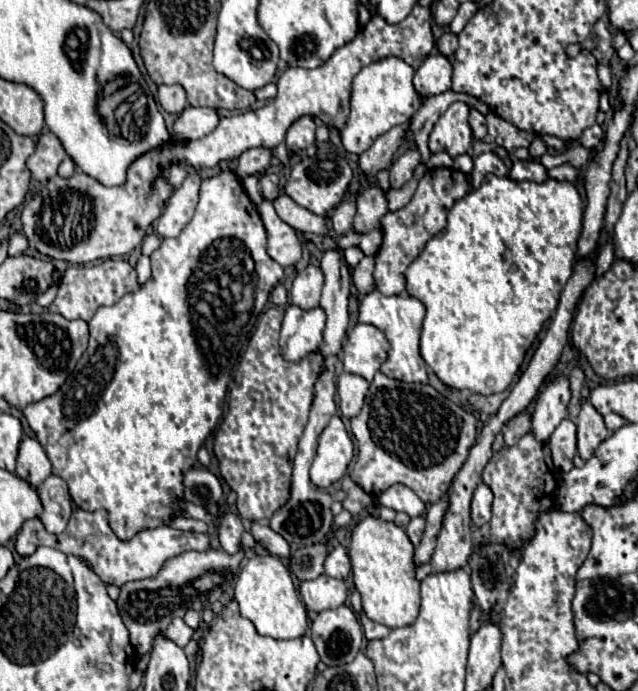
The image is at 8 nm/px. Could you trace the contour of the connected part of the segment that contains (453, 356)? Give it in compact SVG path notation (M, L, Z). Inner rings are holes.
M486 176L486 180L480 184L480 188L472 190L472 194L466 194L462 200L458 200L450 212L448 212L448 226L438 232L422 250L422 254L408 266L406 270L406 284L408 284L408 294L422 300L426 306L426 318L422 325L422 338L420 338L420 354L424 362L436 372L436 376L450 388L458 390L470 390L476 394L496 394L502 392L510 386L512 378L518 374L520 364L524 362L526 350L532 346L536 340L538 332L542 330L544 322L556 312L558 306L558 296L572 276L572 266L576 260L576 242L582 232L582 214L584 214L584 202L572 182L560 182L554 178L548 178L544 182L516 182L506 176Z

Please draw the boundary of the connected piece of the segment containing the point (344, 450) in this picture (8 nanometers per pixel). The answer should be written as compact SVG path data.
M332 416L318 438L318 450L310 468L310 480L318 488L328 488L344 478L348 464L354 458L354 444L340 416Z

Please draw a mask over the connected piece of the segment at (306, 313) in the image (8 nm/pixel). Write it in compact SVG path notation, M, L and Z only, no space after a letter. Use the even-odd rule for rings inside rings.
M288 306L280 332L280 352L290 362L298 362L302 356L314 352L322 344L326 314L320 306L312 310L302 310L298 306Z

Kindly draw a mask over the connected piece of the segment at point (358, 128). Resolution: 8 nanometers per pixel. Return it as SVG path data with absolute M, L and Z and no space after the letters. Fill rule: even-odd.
M396 56L376 60L360 70L360 74L352 82L348 120L340 130L340 140L348 152L362 154L366 148L370 148L370 144L374 144L378 136L412 118L412 114L422 106L420 96L414 92L412 76L414 70Z

